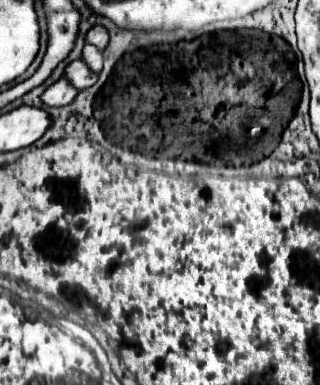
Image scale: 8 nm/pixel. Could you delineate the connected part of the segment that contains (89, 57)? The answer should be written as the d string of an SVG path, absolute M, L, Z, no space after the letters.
M85 45L85 47L83 47L81 61L87 63L87 67L89 67L93 73L99 73L101 67L103 67L103 55L99 53L97 47L91 47L91 45Z

